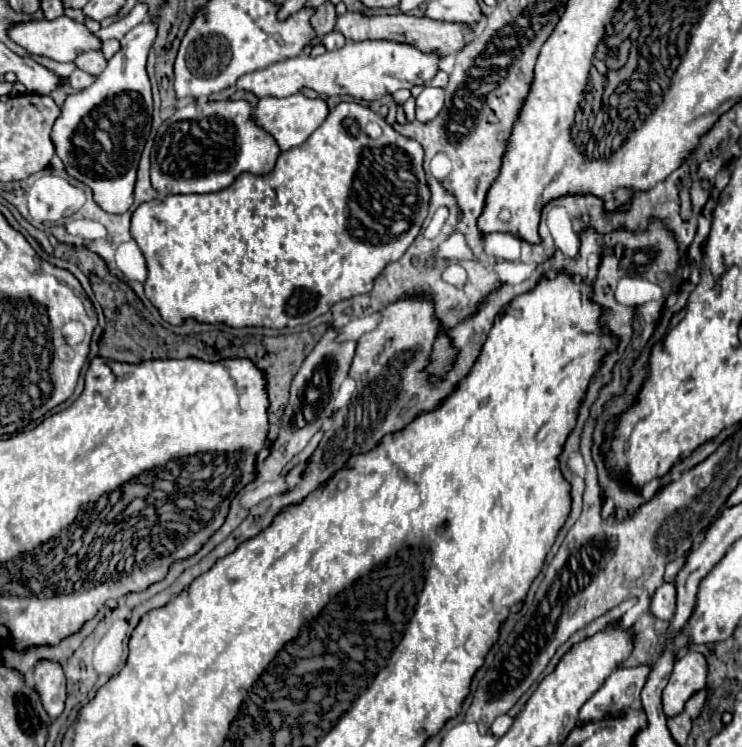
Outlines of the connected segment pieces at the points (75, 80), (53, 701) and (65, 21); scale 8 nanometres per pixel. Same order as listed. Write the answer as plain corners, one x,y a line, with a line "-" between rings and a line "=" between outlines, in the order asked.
75,69
75,71
69,75
67,85
69,85
71,89
75,89
75,91
81,91
81,89
85,89
87,85
91,85
91,81
95,81
95,77
91,77
89,73
83,73
83,71
=
41,661
35,667
35,691
41,697
43,709
47,711
49,719
57,719
63,713
67,691
65,691
65,675
59,663
=
59,17
55,21
33,21
33,23
21,23
11,27
11,39
15,43
19,43
23,49
27,49
31,55
43,55
55,61
75,61
77,55
85,53
85,51
99,51
101,49
101,39
97,35
93,35
83,23
77,23
69,17

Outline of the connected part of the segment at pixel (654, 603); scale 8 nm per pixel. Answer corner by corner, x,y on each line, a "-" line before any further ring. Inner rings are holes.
663,583
655,591
655,595
651,599
651,613
663,621
673,619
673,615
675,615
675,585
673,583

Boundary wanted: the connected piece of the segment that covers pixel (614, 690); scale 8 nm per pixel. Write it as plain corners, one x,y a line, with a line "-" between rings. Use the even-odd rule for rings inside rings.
641,665
641,667
619,667
615,669
601,689
581,707
579,719
601,719
613,711
627,709
639,705
639,693
645,685
647,673
651,669

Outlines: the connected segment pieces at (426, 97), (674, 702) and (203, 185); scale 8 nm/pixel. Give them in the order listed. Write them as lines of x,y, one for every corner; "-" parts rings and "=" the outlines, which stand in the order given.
425,85
423,93
417,97
417,119
423,123
433,121
439,115
439,111
443,109
443,99
445,99
443,89
=
689,651
685,657
675,661
675,669
667,687
663,689
663,711
667,717
683,713
685,703
705,687
707,663
701,653
=
209,101
177,107
157,129
151,149
151,185
159,195
221,191
245,171
269,173
281,153
275,139
251,121
247,101
211,101
209,107
203,105
209,105

